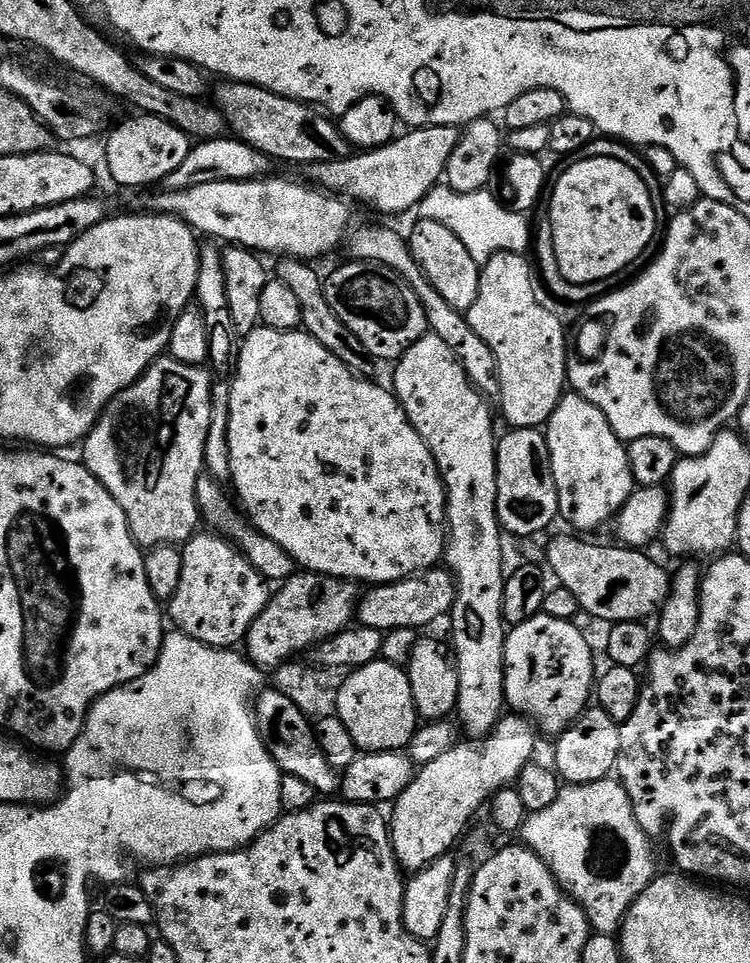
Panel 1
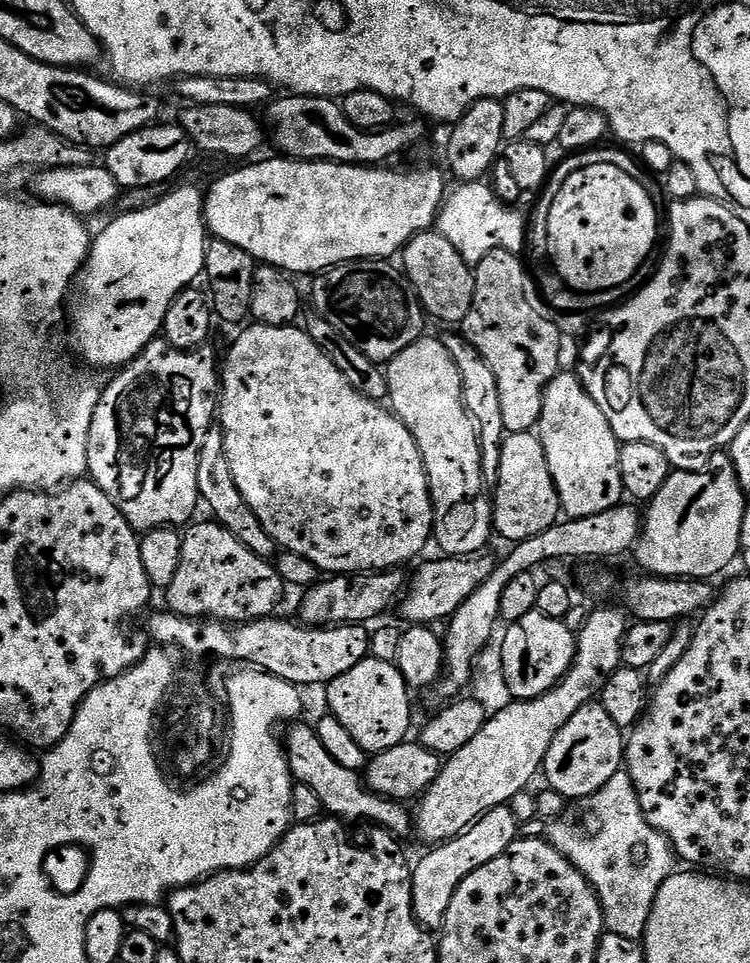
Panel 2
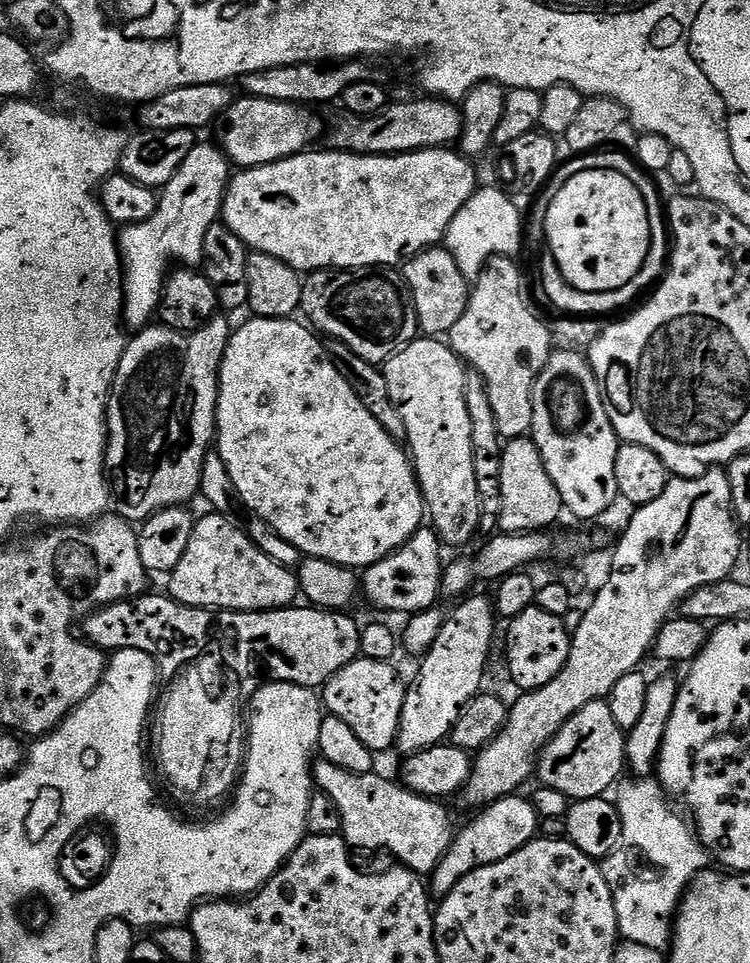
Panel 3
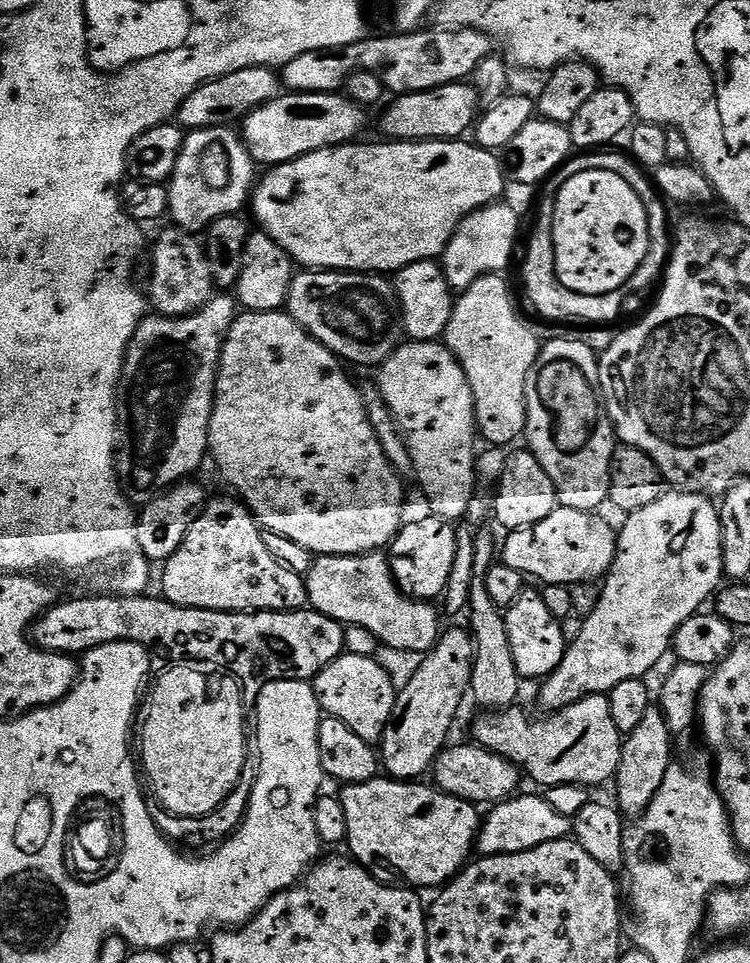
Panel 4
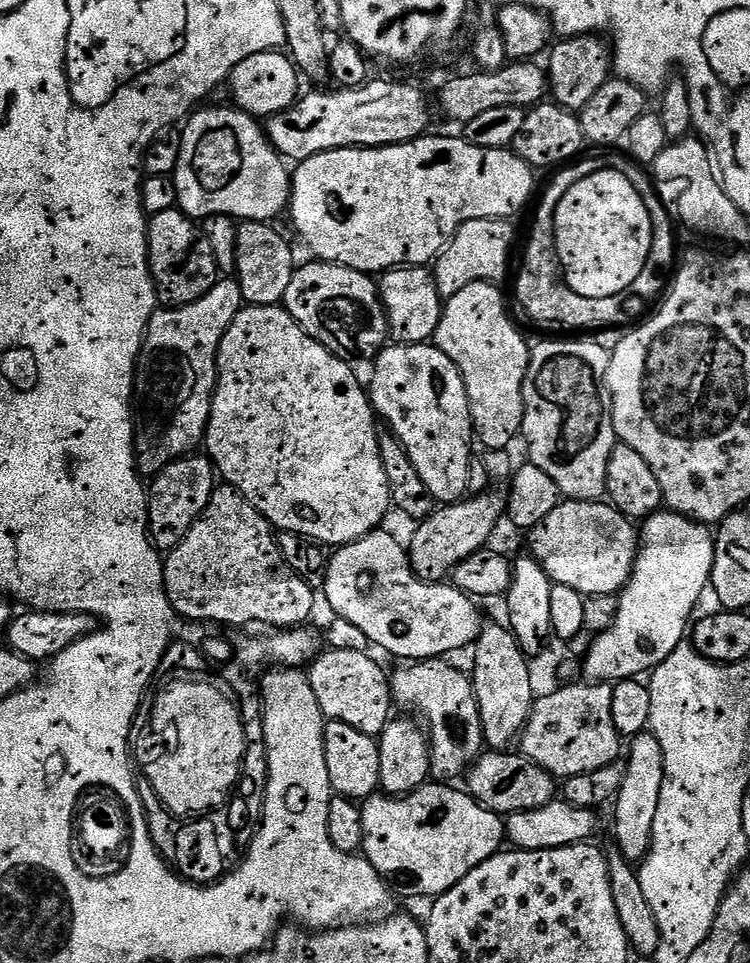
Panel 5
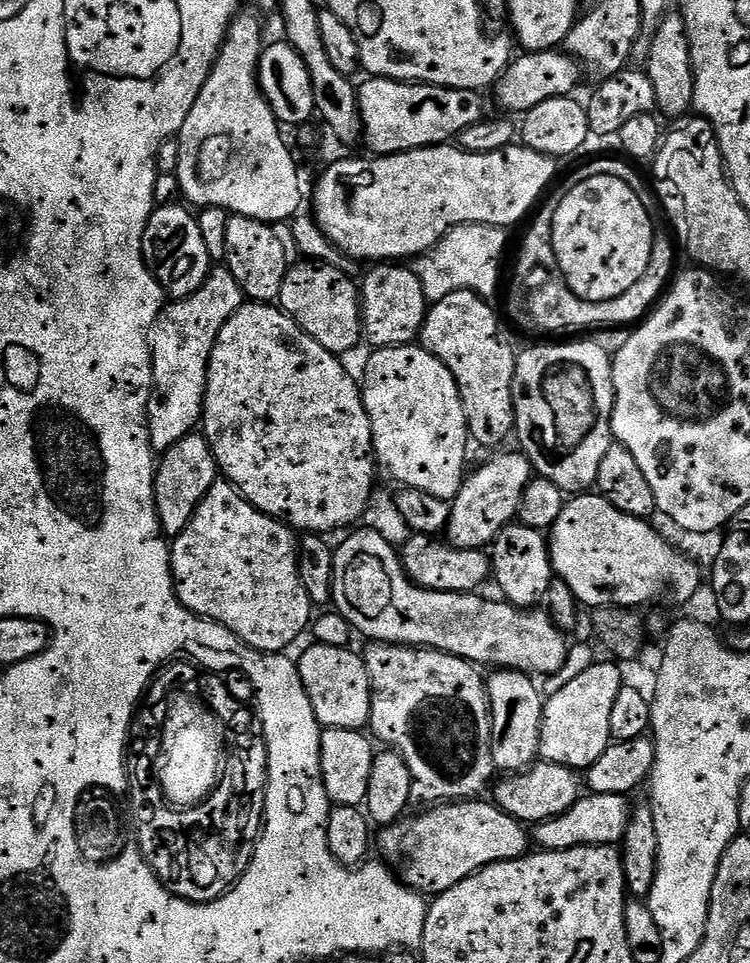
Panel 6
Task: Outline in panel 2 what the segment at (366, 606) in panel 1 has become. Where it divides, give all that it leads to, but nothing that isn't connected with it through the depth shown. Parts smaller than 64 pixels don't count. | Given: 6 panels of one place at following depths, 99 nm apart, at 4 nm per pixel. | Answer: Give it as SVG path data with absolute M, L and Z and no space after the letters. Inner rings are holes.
M487 551L477 552L474 556L444 556L440 560L428 560L407 581L399 601L398 609L408 619L409 625L436 626L441 622L451 620L452 615L490 578L490 574L496 569L497 557L488 556Z

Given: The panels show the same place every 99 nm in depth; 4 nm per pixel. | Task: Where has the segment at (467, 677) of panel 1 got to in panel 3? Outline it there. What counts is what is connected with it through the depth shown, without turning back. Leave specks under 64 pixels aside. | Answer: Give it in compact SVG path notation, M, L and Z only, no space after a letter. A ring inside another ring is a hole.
M417 338L394 353L383 365L382 371L386 378L386 386L390 386L390 398L394 398L402 414L402 422L406 422L406 444L410 449L410 459L416 470L416 481L420 483L420 493L424 496L426 516L431 527L445 545L470 543L480 532L480 503L478 482L474 482L470 413L466 411L464 361L443 339Z

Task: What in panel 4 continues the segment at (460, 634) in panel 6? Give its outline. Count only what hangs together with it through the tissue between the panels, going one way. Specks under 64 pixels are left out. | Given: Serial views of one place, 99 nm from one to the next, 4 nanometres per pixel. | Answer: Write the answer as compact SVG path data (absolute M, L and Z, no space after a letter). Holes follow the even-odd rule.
M383 551L368 552L365 556L316 556L306 583L306 600L315 611L343 626L362 626L370 630L385 649L427 654L442 635L442 616L437 605L414 600L404 593L392 577L388 556Z

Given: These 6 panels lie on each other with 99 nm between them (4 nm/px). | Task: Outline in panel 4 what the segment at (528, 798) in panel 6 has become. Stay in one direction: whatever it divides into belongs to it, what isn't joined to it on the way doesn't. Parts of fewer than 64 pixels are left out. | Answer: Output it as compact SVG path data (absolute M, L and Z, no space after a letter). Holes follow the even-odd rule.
M475 742L456 744L445 747L444 751L436 758L434 773L436 772L435 787L440 791L450 794L454 798L469 800L477 806L495 806L502 800L517 795L516 788L522 781L521 769L512 761L498 755L491 748L482 748Z

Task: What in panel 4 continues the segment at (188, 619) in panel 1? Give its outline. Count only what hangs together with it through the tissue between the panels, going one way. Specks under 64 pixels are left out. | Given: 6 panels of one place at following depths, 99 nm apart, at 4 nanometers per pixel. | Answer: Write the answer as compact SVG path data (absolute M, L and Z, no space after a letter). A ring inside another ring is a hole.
M239 499L212 500L204 505L198 519L192 521L190 530L169 560L163 561L163 599L183 608L205 608L215 612L295 612L303 609L308 595L305 577L290 570L266 546L262 529L255 516Z

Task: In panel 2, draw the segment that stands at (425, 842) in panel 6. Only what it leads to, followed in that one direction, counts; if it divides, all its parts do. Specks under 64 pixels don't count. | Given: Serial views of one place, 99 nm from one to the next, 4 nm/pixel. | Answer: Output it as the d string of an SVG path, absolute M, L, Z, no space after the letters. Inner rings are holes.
M293 723L287 729L289 732L288 740L286 736L286 751L293 781L310 786L310 790L318 794L325 813L329 817L339 818L345 822L369 820L370 823L376 824L372 826L379 826L397 838L404 838L407 832L411 833L414 828L414 820L410 812L404 809L407 807L401 801L385 800L383 796L371 792L361 773L346 770L346 766L338 766L338 762L334 762L334 758L326 754L326 746L322 746L315 727L311 723L304 723Z

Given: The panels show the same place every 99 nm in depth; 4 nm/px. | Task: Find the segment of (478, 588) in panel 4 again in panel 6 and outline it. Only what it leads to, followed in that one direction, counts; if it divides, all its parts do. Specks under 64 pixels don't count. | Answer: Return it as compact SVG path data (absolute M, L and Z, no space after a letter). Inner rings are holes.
M497 669L488 676L488 701L492 712L492 753L497 773L515 774L537 763L540 756L540 731L544 717L544 696L527 673Z

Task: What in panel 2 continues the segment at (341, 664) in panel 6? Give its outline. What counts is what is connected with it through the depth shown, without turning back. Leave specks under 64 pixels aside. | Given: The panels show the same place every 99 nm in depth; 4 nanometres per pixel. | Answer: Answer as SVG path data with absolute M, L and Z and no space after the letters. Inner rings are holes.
M364 659L352 670L328 682L326 691L327 711L338 718L346 730L350 730L354 742L358 742L364 752L375 754L390 750L409 739L408 727L412 724L412 700L408 697L410 687L396 664Z

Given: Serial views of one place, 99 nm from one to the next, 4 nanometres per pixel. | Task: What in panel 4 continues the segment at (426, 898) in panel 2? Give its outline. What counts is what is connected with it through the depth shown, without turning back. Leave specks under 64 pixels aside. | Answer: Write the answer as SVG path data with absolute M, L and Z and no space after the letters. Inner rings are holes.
M517 794L500 801L491 809L489 816L483 817L480 825L480 835L476 838L475 851L481 857L505 856L518 854L526 850L534 850L546 842L563 840L573 831L573 821L567 816L558 814L554 806L543 795L523 796Z

